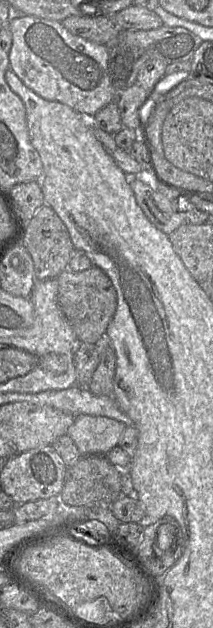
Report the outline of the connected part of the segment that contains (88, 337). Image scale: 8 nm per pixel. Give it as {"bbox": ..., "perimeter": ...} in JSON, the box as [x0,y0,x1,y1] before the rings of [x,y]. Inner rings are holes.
{"bbox":[57,266,117,343],"perimeter":[[[93,266],[81,272],[65,269],[57,276],[57,281],[58,305],[79,341],[96,343],[103,340],[117,308],[116,291],[109,277],[103,270]]]}

